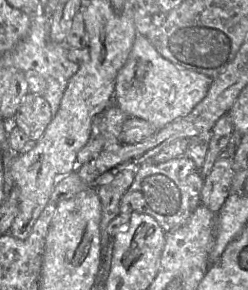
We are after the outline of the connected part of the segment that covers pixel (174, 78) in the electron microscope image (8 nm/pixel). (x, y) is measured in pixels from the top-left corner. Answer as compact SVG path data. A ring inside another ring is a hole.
M137 33L128 60L116 78L112 104L128 117L148 121L158 130L187 116L207 95L212 80L176 66L162 57L145 36Z

